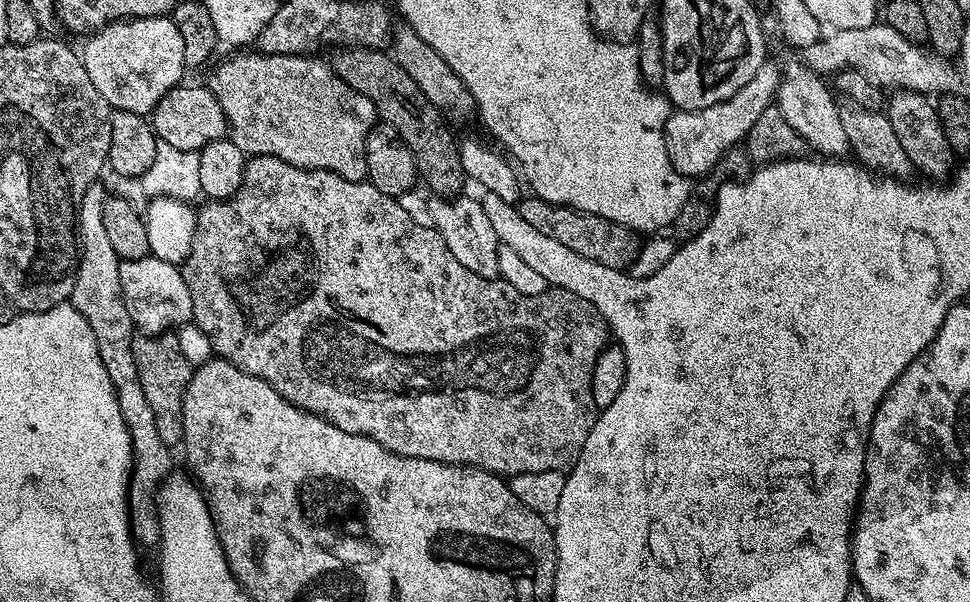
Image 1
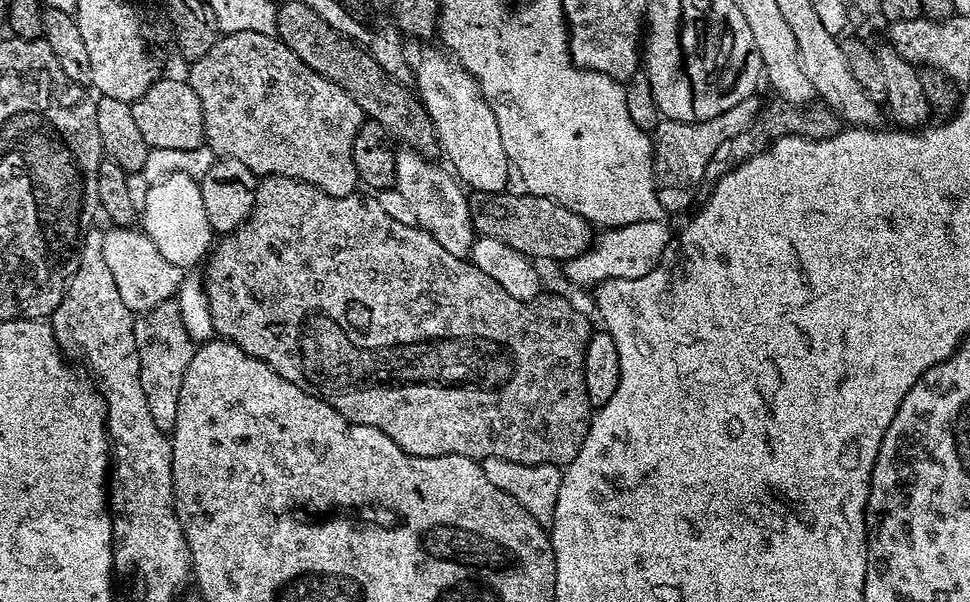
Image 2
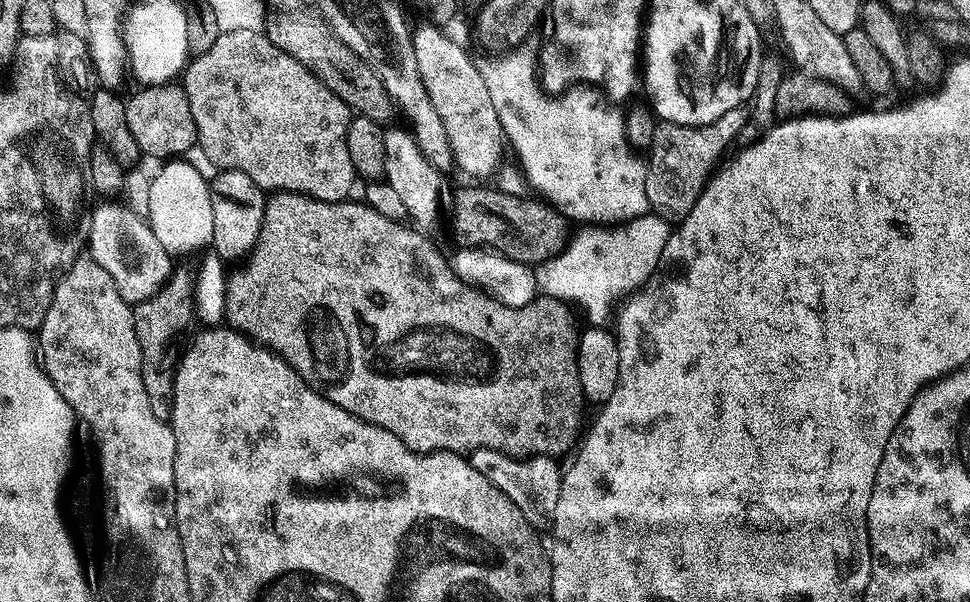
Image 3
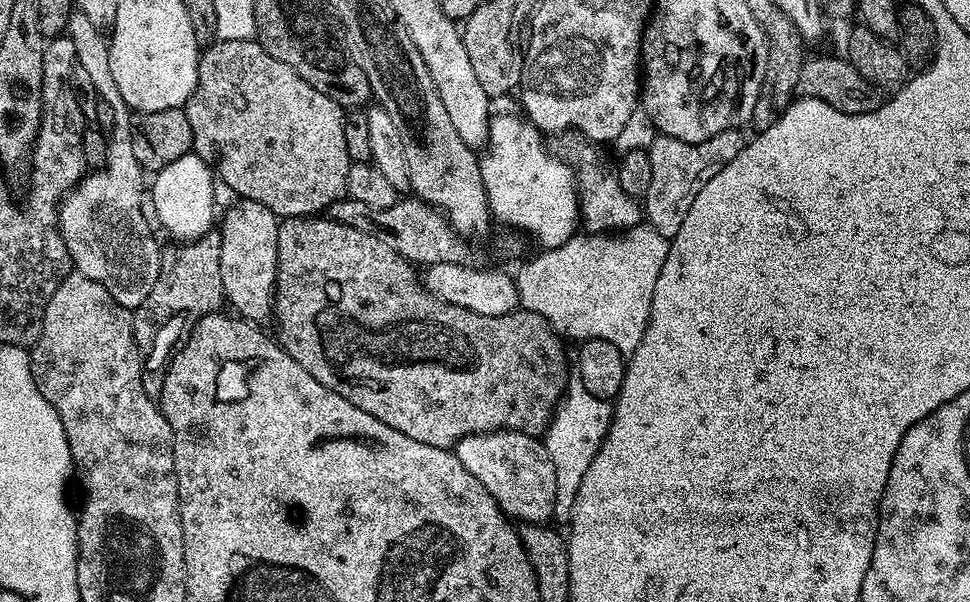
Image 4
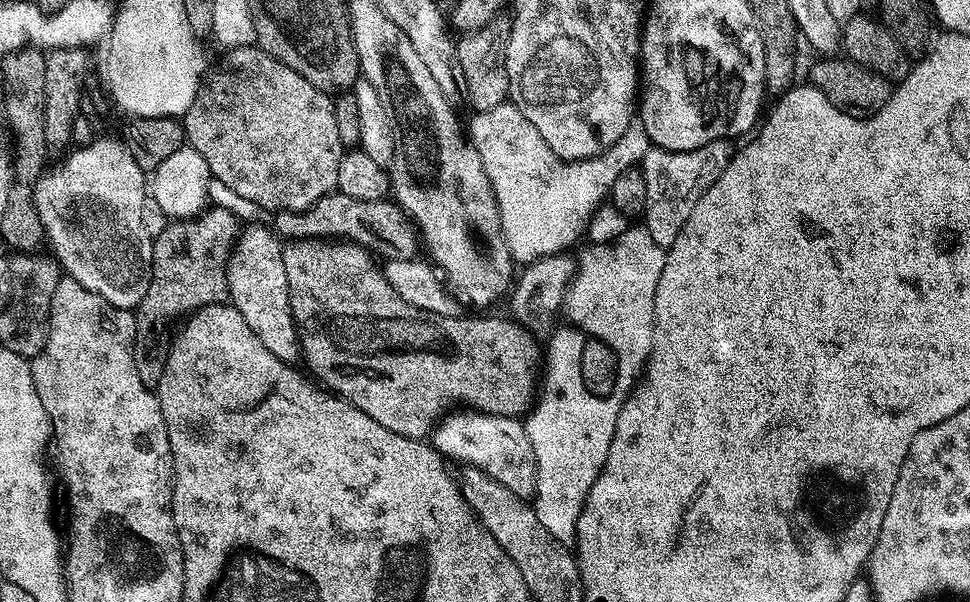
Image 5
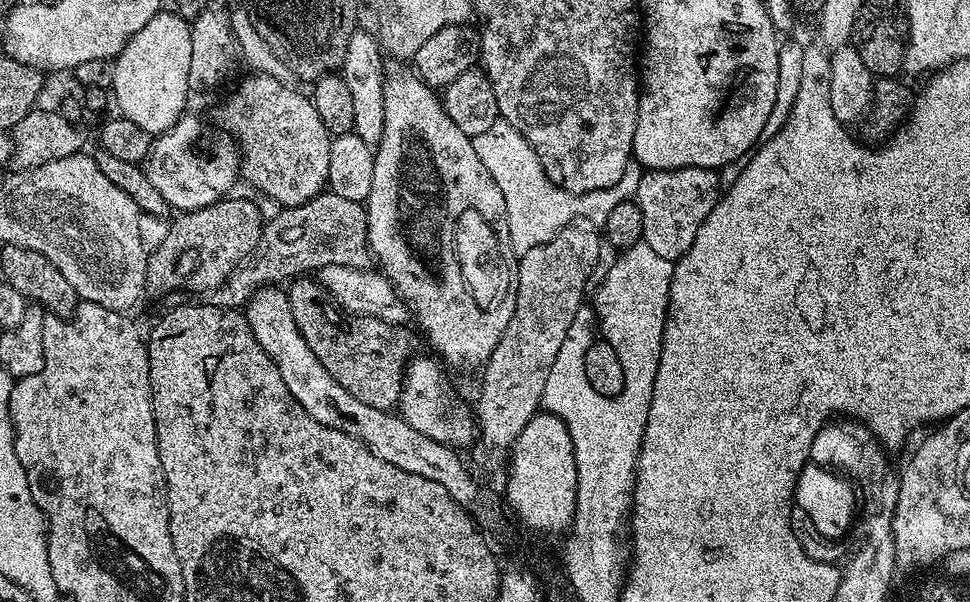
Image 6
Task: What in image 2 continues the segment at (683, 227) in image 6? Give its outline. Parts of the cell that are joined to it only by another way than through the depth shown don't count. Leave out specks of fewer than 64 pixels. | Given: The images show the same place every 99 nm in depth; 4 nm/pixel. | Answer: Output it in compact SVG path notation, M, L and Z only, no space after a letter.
M755 95L747 96L738 106L730 106L726 114L718 114L718 118L710 118L706 122L678 122L661 119L654 133L654 167L656 170L656 197L665 213L684 212L692 204L694 192L703 180L706 166L710 166L710 157L714 150L726 142L726 138L734 138L734 134L742 134L742 130L757 123L762 112L762 104L756 101Z

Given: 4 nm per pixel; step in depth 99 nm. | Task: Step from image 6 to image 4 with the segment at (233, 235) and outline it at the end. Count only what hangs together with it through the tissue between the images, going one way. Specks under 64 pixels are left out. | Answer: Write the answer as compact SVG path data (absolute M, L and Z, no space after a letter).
M211 230L196 240L172 242L160 254L158 282L154 290L132 312L134 338L140 348L140 359L144 366L142 386L151 400L159 401L162 394L164 369L172 359L178 345L185 339L191 325L202 317L215 312L225 303L222 286L222 246L219 231Z

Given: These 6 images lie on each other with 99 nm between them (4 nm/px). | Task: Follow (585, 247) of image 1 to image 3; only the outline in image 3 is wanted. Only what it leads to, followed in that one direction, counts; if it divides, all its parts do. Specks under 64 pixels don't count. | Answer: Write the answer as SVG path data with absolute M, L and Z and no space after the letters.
M496 186L462 189L456 200L456 209L452 212L452 232L456 235L457 245L491 250L506 259L529 266L545 264L568 243L569 225L554 207L524 199L501 192Z

